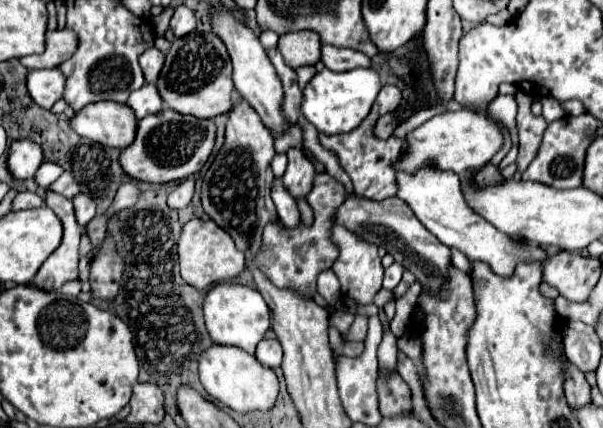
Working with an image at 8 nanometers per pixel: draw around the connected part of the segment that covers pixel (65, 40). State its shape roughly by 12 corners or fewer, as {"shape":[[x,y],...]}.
{"shape":[[70,29],[48,31],[42,55],[22,57],[26,69],[56,69],[70,59],[78,37]]}

